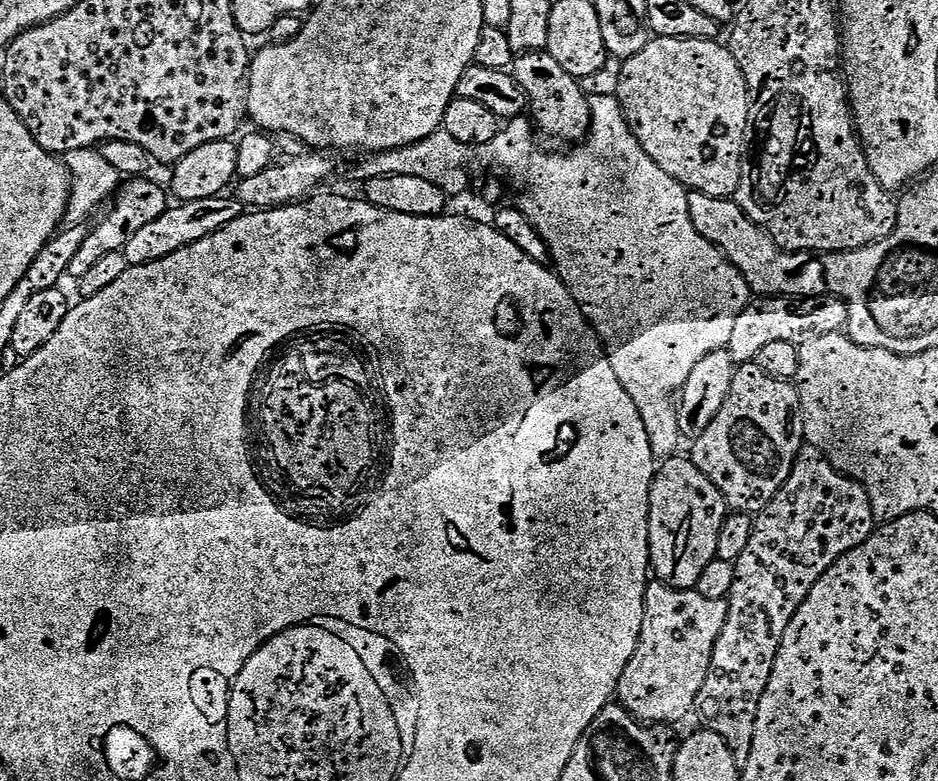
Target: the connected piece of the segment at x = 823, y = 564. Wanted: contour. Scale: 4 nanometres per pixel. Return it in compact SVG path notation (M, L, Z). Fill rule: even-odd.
M815 450L801 451L778 494L774 494L772 501L761 512L755 513L753 520L756 521L748 532L748 541L740 557L734 560L733 582L726 597L726 622L712 647L704 685L698 690L694 705L695 715L700 715L704 723L701 725L721 736L740 758L747 757L752 745L756 707L768 685L780 639L784 637L793 614L800 609L816 581L826 575L841 556L871 538L874 531L868 491Z

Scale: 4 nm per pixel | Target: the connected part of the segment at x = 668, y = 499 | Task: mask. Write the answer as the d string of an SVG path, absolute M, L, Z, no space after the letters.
M668 458L664 464L655 469L652 477L652 489L648 495L648 554L650 557L650 568L661 585L675 588L677 590L695 589L698 578L702 576L702 570L710 566L710 562L717 559L720 548L720 527L724 524L724 515L730 512L724 502L724 496L698 470L693 466L691 459Z

